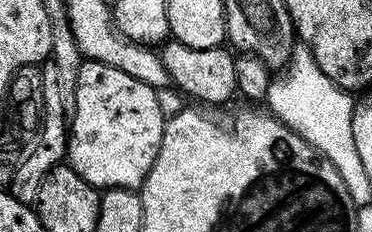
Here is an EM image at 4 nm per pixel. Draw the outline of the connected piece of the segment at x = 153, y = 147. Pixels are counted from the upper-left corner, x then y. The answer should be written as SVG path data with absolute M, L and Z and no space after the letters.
M85 60L78 71L76 106L70 119L68 130L67 164L72 166L86 183L97 189L134 189L139 190L152 170L154 159L160 150L166 112L160 106L161 94L139 79L134 79L125 71L106 63Z

